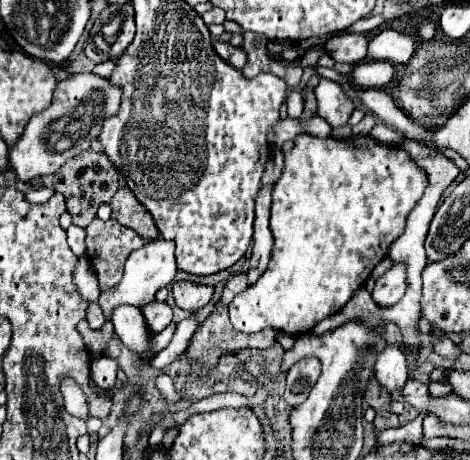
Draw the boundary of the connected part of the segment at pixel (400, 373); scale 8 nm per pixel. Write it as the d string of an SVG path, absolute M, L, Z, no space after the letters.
M387 343L387 349L377 357L375 379L389 393L399 391L403 383L407 383L407 363L403 353L397 349L397 343Z

